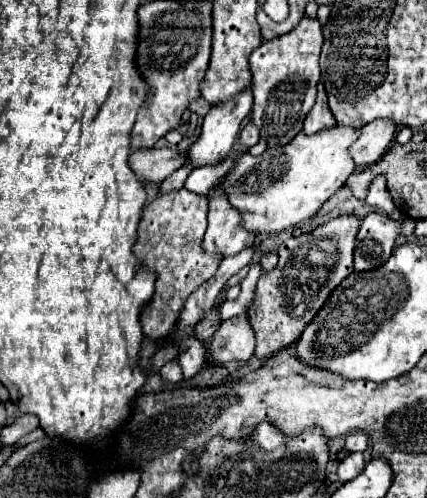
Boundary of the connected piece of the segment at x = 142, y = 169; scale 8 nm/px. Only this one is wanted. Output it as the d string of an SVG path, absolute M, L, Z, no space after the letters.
M139 148L131 152L129 166L145 182L163 182L183 166L183 152L173 152L169 148Z

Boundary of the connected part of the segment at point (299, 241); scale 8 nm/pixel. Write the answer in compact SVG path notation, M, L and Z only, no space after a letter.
M341 216L321 224L307 236L293 236L279 246L279 264L273 272L261 274L253 304L247 312L257 338L257 358L267 358L279 352L279 348L291 346L303 332L303 326L311 322L315 310L323 306L327 294L353 272L353 244L357 230L359 220L355 216Z

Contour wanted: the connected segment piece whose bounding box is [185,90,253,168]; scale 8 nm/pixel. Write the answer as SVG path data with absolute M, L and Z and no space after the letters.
M247 90L247 94L239 94L239 98L235 102L227 102L227 106L213 106L203 120L199 138L185 150L187 164L201 168L217 166L225 160L233 148L233 140L237 140L239 124L249 114L251 106L251 90Z

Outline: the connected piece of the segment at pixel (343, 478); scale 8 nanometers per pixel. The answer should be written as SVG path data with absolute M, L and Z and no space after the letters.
M355 452L355 454L349 454L349 456L361 456L361 468L359 468L359 464L357 464L353 458L341 460L341 462L339 462L339 468L337 468L339 482L349 482L349 480L357 478L357 476L363 472L363 468L365 468L365 456L363 456L363 454Z

